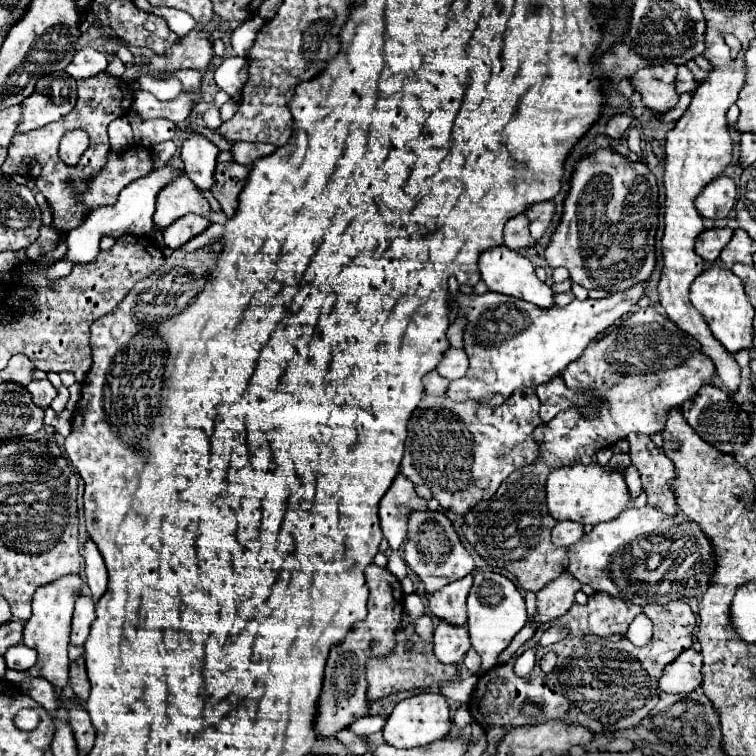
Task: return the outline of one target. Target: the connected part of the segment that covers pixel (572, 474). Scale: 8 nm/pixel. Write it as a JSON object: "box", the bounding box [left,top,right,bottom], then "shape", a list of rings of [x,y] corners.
{"box":[546,463,630,525],"shape":[[[572,463],[568,467],[554,469],[548,475],[546,481],[546,505],[548,505],[548,515],[552,515],[556,521],[578,521],[582,525],[598,525],[602,521],[612,521],[616,519],[630,503],[630,493],[626,487],[624,477],[608,467],[608,465],[582,465],[582,463]]]}

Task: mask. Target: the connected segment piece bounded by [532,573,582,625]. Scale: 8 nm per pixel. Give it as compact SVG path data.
M564 573L560 579L554 579L544 587L536 597L538 597L538 613L532 617L538 625L552 621L556 617L562 617L572 605L574 605L574 595L580 591L580 583L572 579L572 575Z

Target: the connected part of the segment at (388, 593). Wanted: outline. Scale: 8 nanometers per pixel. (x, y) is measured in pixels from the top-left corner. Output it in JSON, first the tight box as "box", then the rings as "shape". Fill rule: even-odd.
{"box":[314,565,404,737],"shape":[[[368,565],[366,571],[366,583],[370,589],[368,597],[368,617],[364,621],[358,621],[344,641],[336,643],[330,649],[326,671],[324,671],[324,683],[322,693],[316,701],[316,717],[314,717],[314,731],[318,737],[336,737],[338,731],[348,729],[356,719],[366,717],[370,713],[370,701],[366,697],[366,661],[380,653],[390,653],[394,647],[394,631],[398,629],[402,621],[402,609],[404,609],[404,595],[400,589],[400,581],[388,571],[378,565]]]}

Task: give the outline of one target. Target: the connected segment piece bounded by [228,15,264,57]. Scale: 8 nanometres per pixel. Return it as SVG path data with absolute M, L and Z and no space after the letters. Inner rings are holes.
M254 15L252 19L240 23L240 25L232 31L232 35L230 35L230 39L228 39L232 51L234 51L236 55L240 55L240 57L246 57L246 53L250 51L250 47L252 47L252 43L254 43L256 31L258 31L262 25L264 25L264 21L262 21L262 17L258 17L258 15Z

